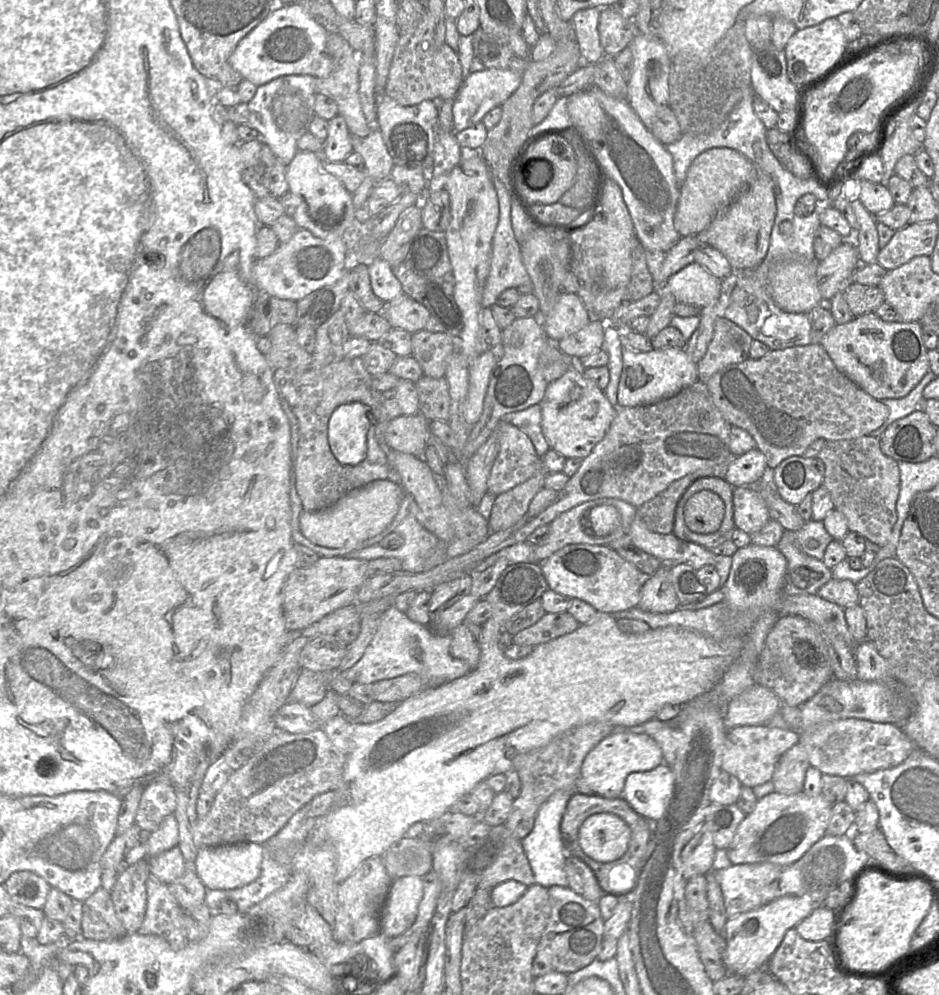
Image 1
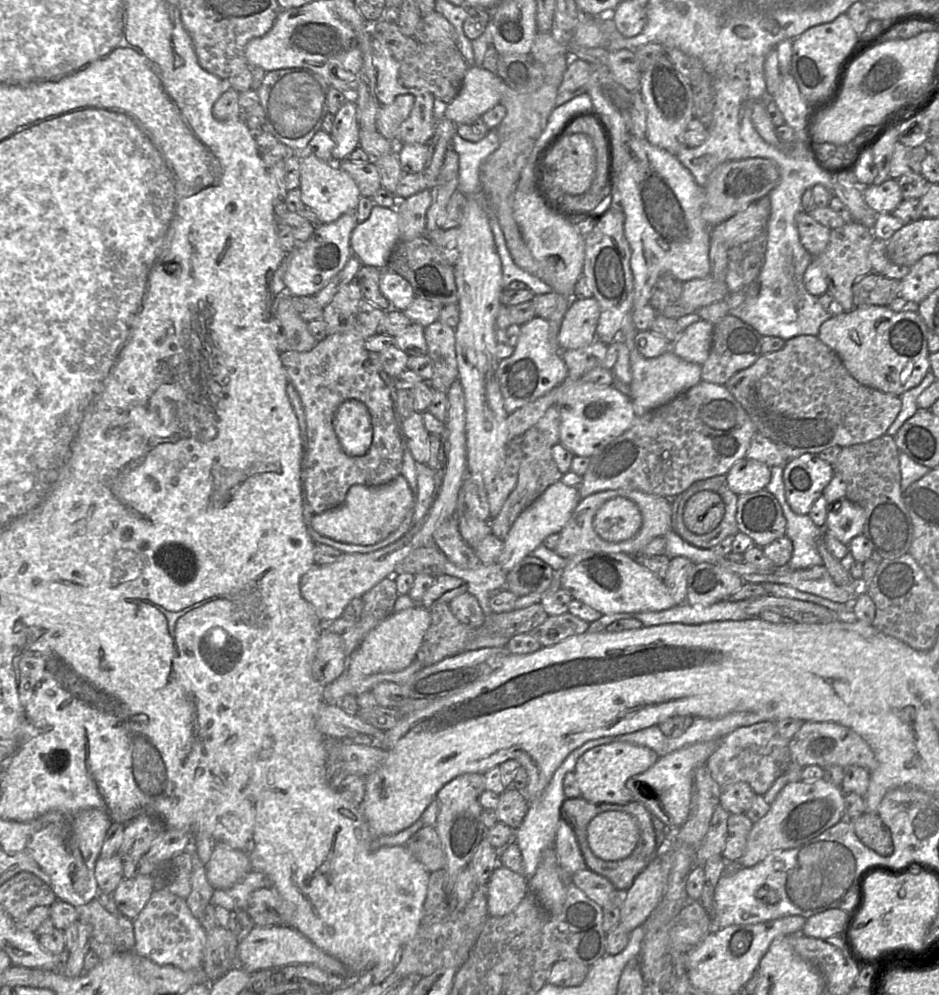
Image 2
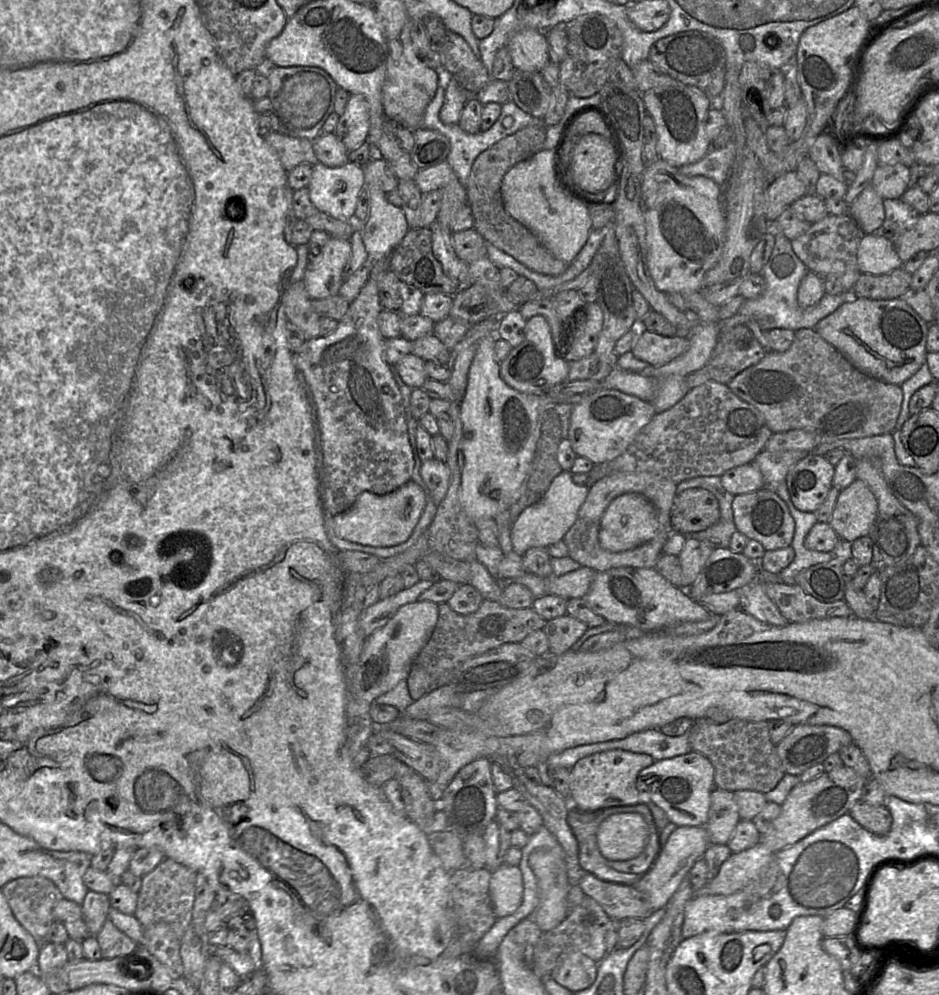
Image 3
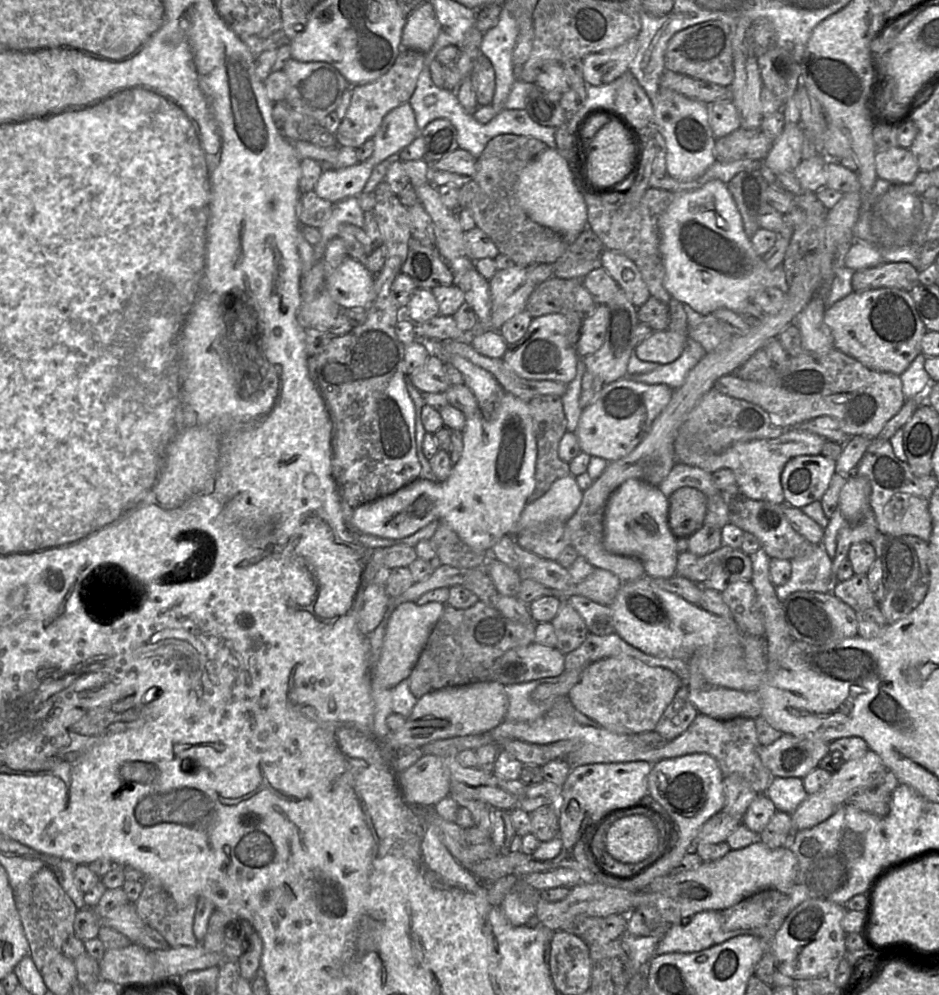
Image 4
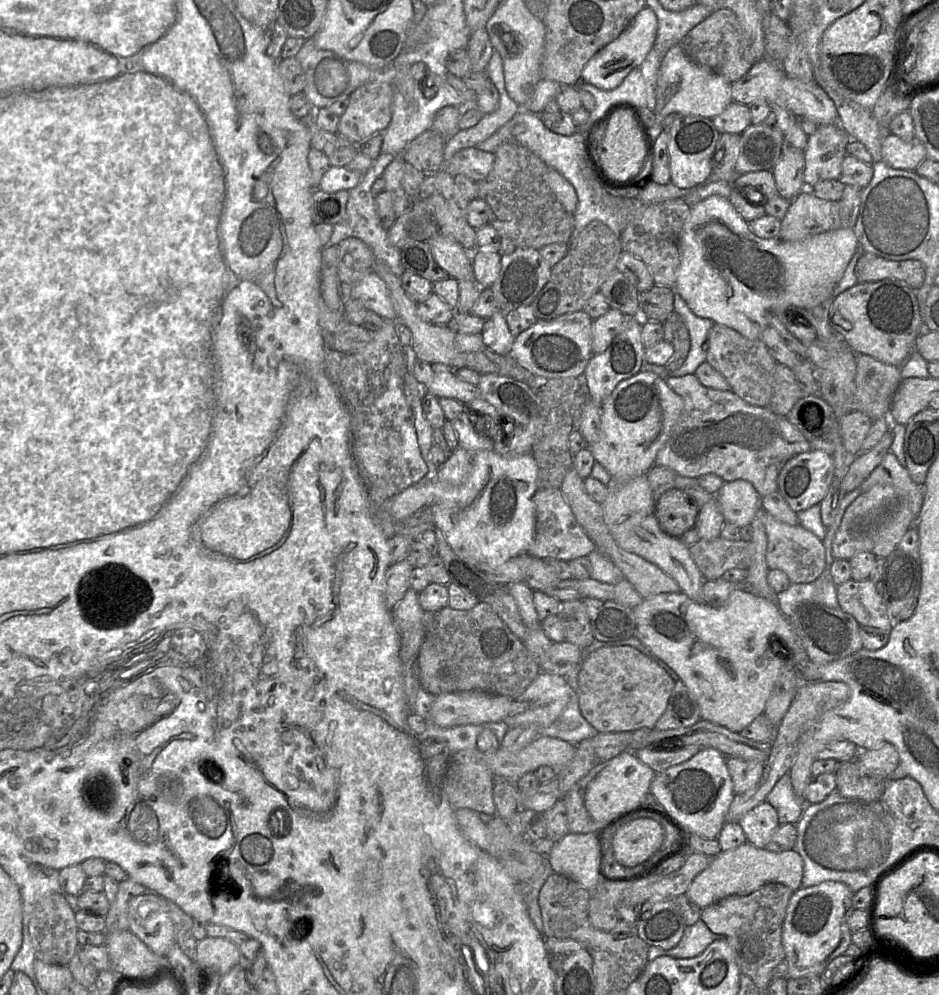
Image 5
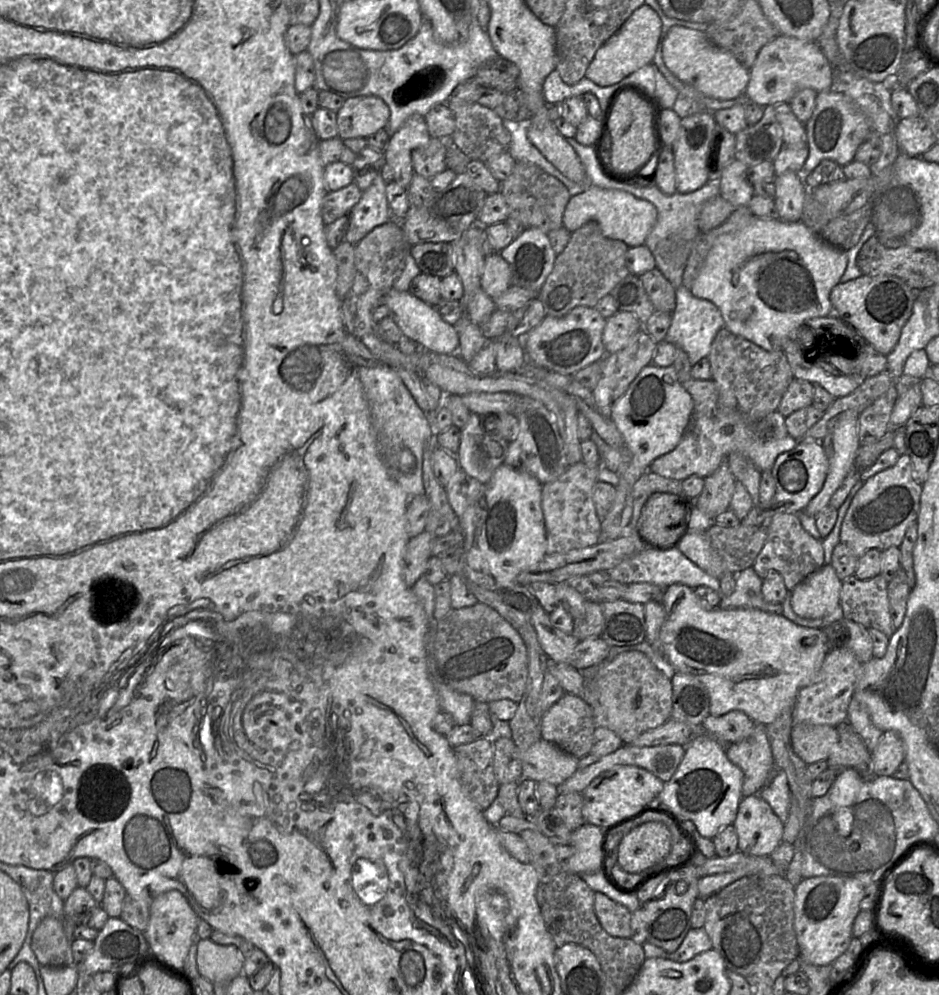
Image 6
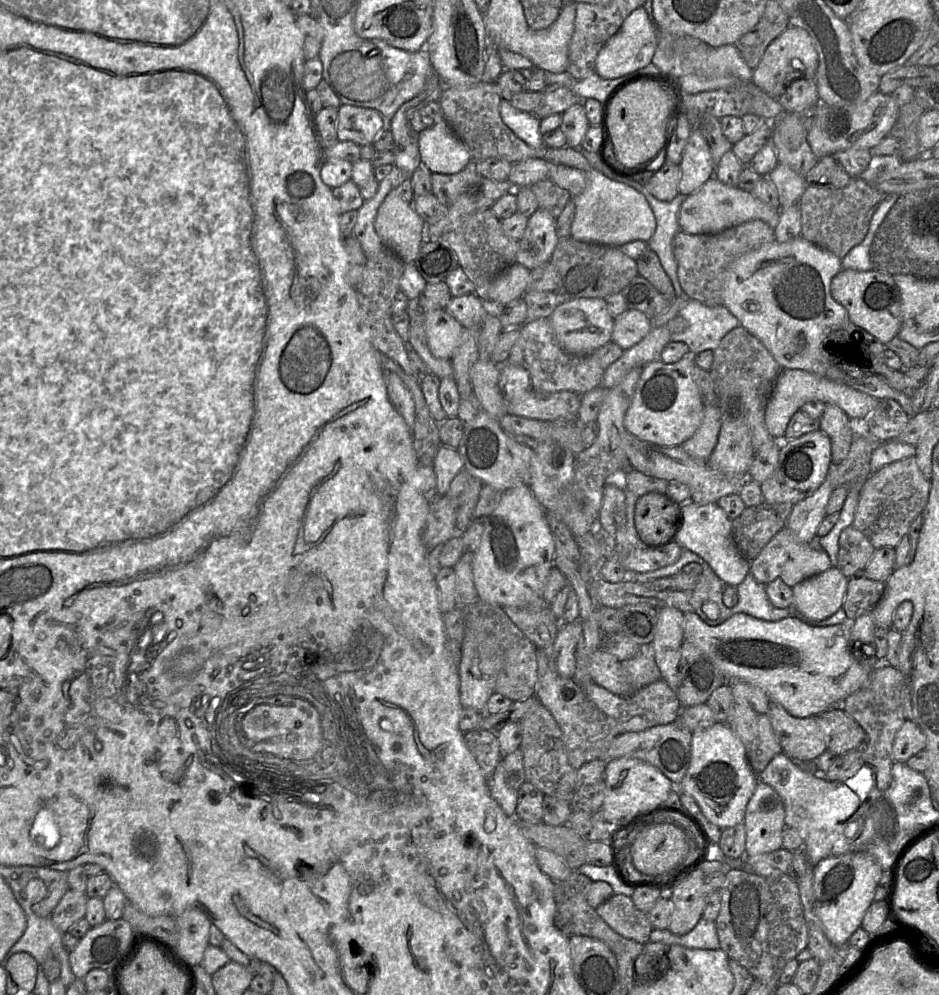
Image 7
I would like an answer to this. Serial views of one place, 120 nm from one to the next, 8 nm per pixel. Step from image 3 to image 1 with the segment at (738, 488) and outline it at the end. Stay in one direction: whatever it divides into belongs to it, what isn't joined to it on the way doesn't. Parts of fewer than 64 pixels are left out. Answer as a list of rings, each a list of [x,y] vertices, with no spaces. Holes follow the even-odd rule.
[[[755,448],[741,456],[736,456],[728,466],[724,478],[734,488],[751,486],[761,480],[766,467],[764,454]]]

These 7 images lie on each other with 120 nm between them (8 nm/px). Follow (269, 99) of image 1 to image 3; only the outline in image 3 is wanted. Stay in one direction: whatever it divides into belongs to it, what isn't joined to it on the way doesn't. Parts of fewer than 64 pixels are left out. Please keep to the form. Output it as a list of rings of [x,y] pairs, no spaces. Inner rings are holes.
[[[276,66],[268,76],[267,97],[272,103],[272,112],[278,118],[279,132],[313,141],[322,131],[328,116],[334,111],[336,91],[339,88],[323,69],[312,66]]]

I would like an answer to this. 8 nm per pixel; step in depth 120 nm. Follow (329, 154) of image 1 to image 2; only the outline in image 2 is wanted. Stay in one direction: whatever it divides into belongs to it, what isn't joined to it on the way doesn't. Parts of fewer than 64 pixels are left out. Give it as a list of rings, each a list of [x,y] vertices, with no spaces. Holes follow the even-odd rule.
[[[348,100],[335,114],[331,136],[334,141],[332,162],[343,161],[359,147],[360,124],[356,103]]]

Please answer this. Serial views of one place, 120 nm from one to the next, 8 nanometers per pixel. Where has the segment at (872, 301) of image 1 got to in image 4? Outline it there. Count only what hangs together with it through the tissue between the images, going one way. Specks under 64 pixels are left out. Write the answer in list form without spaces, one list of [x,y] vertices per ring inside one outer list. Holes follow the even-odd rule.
[[[883,262],[878,266],[857,270],[851,284],[855,292],[879,288],[897,288],[909,292],[918,283],[919,270],[906,262]]]

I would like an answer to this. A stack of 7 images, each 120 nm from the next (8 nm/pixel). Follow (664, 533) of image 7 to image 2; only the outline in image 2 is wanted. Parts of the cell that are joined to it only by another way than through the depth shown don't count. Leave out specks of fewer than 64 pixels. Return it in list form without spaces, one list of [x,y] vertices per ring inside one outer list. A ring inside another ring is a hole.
[[[701,490],[687,500],[683,519],[692,533],[703,535],[711,532],[720,524],[724,512],[724,503],[717,493]]]

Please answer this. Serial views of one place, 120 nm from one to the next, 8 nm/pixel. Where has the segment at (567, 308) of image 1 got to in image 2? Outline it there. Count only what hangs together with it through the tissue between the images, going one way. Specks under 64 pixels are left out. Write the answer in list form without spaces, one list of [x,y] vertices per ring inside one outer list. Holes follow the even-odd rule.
[[[594,297],[573,298],[557,335],[560,350],[577,349],[591,344],[596,339],[599,316],[599,303]]]

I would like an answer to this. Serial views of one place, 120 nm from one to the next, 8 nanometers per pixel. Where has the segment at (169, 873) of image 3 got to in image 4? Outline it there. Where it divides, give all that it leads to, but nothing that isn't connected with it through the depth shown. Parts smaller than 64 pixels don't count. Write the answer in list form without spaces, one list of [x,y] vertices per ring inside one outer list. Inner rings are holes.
[[[145,877],[142,882],[143,890],[135,902],[136,911],[141,920],[159,932],[170,947],[195,947],[200,944],[193,932],[198,897],[192,897],[186,906],[180,906],[158,879]]]

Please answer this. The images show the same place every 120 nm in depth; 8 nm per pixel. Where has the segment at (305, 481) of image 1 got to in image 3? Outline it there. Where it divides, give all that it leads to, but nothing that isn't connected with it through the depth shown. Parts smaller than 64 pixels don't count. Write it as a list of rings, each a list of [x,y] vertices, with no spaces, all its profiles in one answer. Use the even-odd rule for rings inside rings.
[[[388,259],[372,260],[367,282],[338,321],[336,330],[328,336],[307,340],[292,352],[297,372],[304,375],[308,385],[305,390],[313,407],[319,497],[326,518],[333,518],[350,509],[364,491],[382,495],[412,480],[415,461],[408,435],[407,411],[385,360],[386,339],[377,323],[378,314],[382,310],[377,283],[379,276],[387,270]]]

